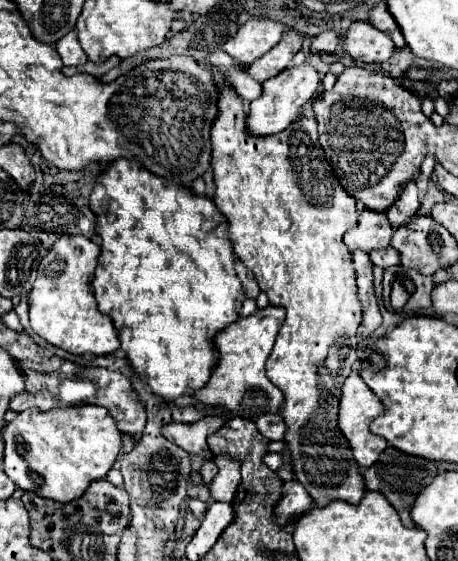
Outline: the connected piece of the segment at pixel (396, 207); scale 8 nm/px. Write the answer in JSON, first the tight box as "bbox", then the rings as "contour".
{"bbox":[385,180,419,226],"contour":[[[409,180],[409,184],[405,184],[405,188],[401,190],[401,196],[385,210],[391,226],[401,226],[407,224],[411,218],[417,216],[419,210],[419,196],[417,196],[417,186],[415,180]]]}

